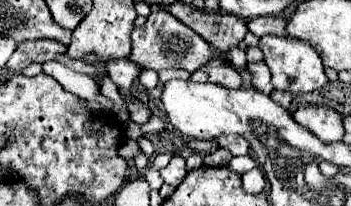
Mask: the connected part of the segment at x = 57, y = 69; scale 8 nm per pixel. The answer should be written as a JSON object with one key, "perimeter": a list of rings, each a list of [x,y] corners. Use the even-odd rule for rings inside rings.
{"perimeter":[[[57,61],[44,63],[42,71],[59,80],[65,90],[69,90],[79,98],[98,102],[107,110],[111,110],[112,101],[102,95],[98,84],[91,76],[81,72],[71,72],[71,69]]]}

